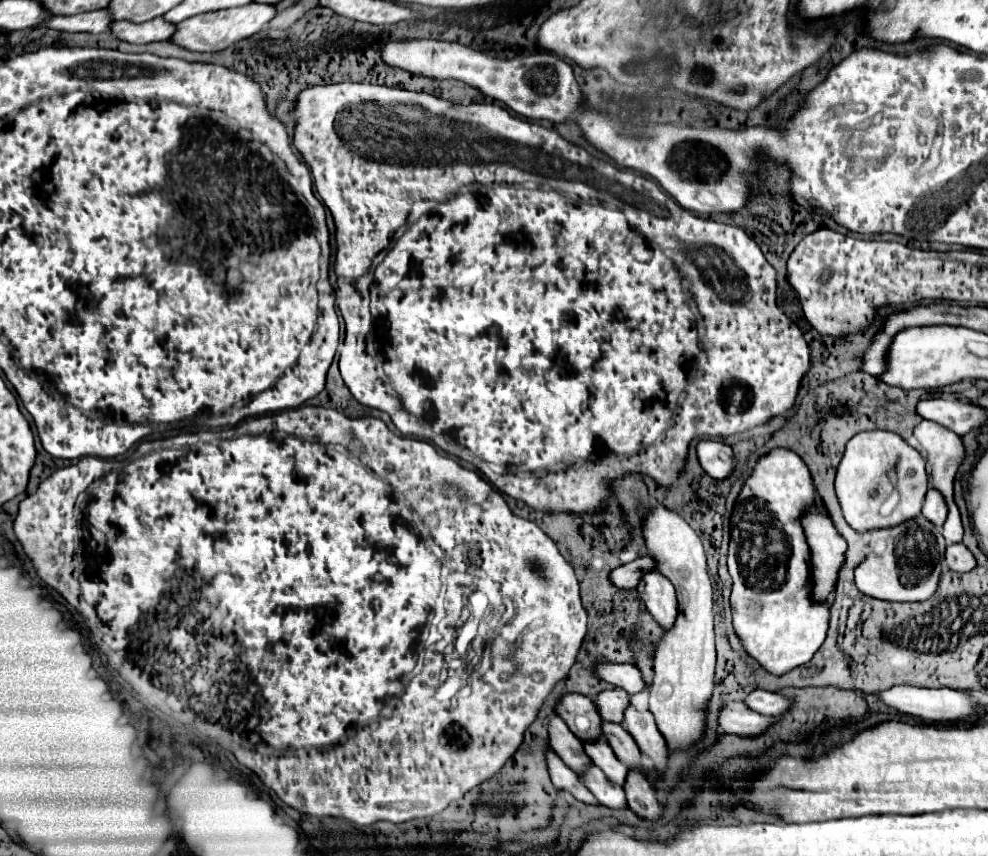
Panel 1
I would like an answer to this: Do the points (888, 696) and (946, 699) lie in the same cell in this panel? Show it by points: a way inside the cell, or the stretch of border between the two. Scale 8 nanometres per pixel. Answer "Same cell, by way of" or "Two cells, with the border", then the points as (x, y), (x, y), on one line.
Same cell, by way of (917, 700)

